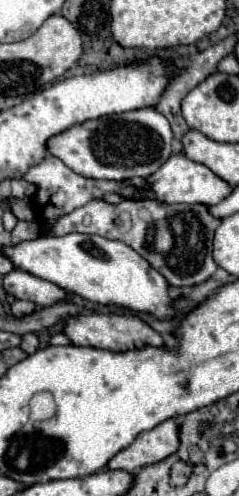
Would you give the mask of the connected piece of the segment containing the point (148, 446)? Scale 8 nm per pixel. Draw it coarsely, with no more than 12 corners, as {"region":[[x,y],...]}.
{"region":[[174,420],[142,432],[110,470],[134,472],[180,446]]}

